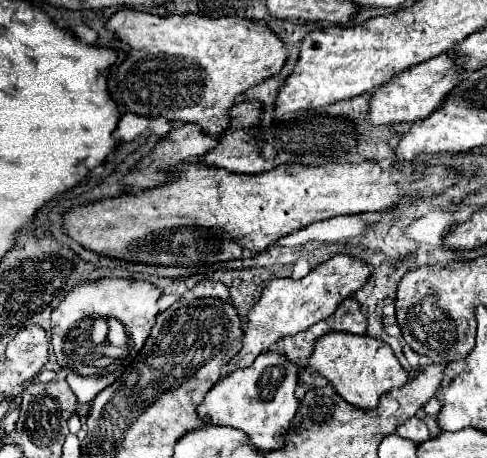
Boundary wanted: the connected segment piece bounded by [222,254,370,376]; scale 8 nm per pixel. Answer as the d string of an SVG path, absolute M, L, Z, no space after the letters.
M336 254L324 264L312 268L312 272L302 280L274 278L268 284L268 288L262 292L262 298L252 306L248 314L248 322L244 324L242 348L222 368L222 376L226 376L236 368L250 366L258 358L258 354L266 352L276 340L308 330L316 322L332 316L332 312L338 308L342 300L350 298L356 292L356 288L362 288L368 282L368 276L370 276L370 268L364 260L352 258L348 254Z

